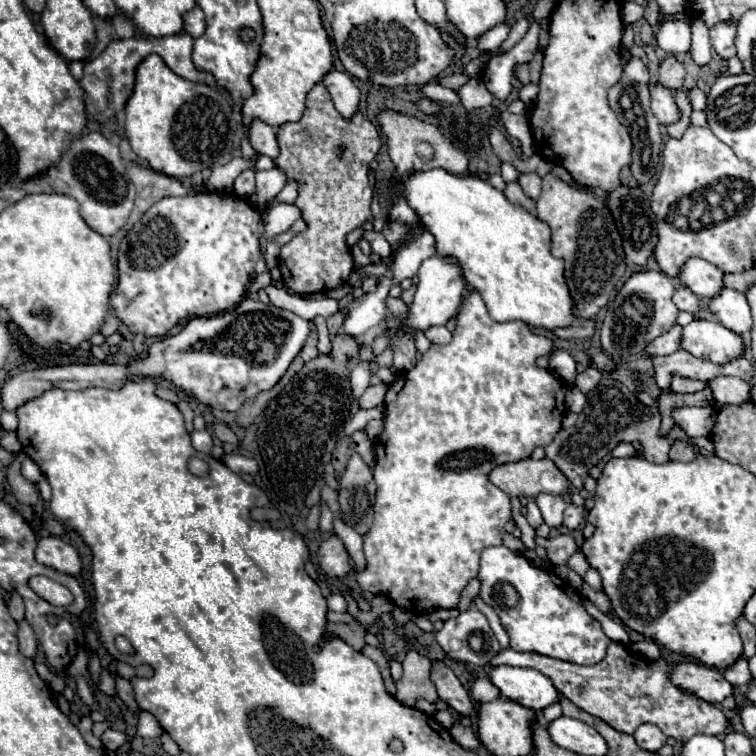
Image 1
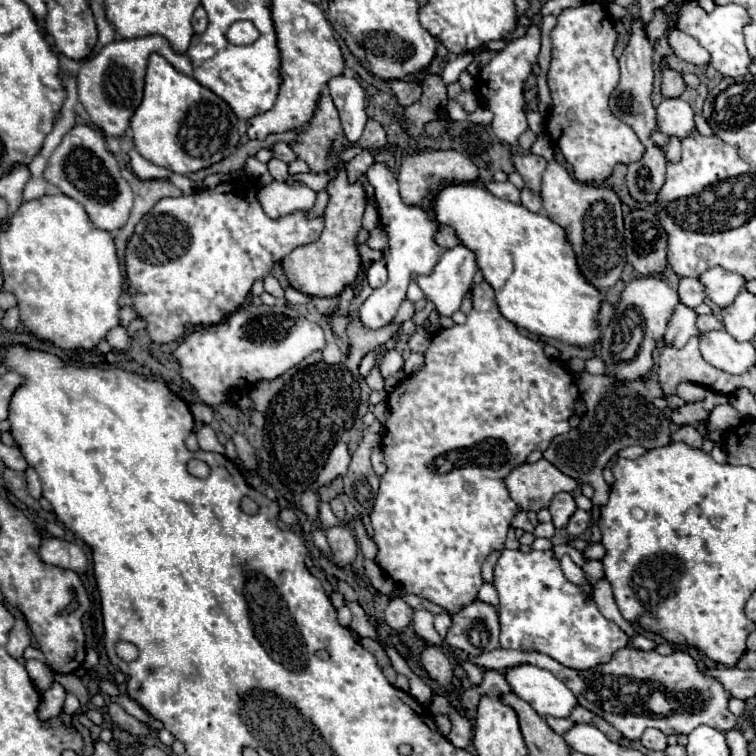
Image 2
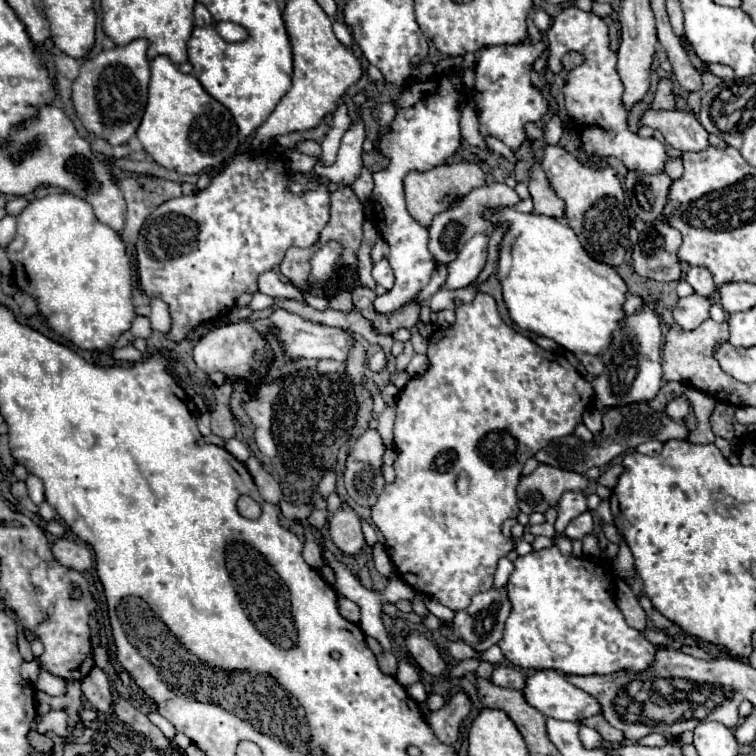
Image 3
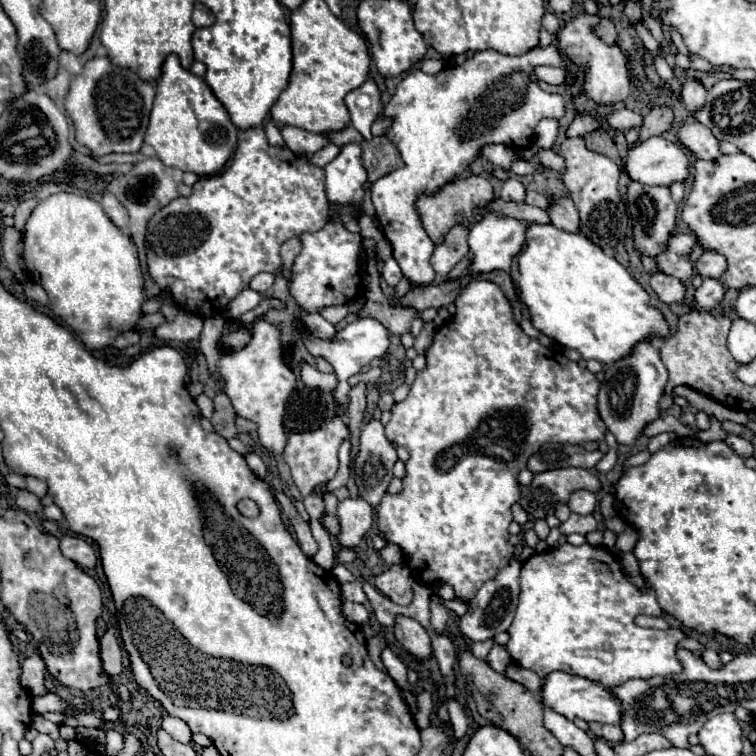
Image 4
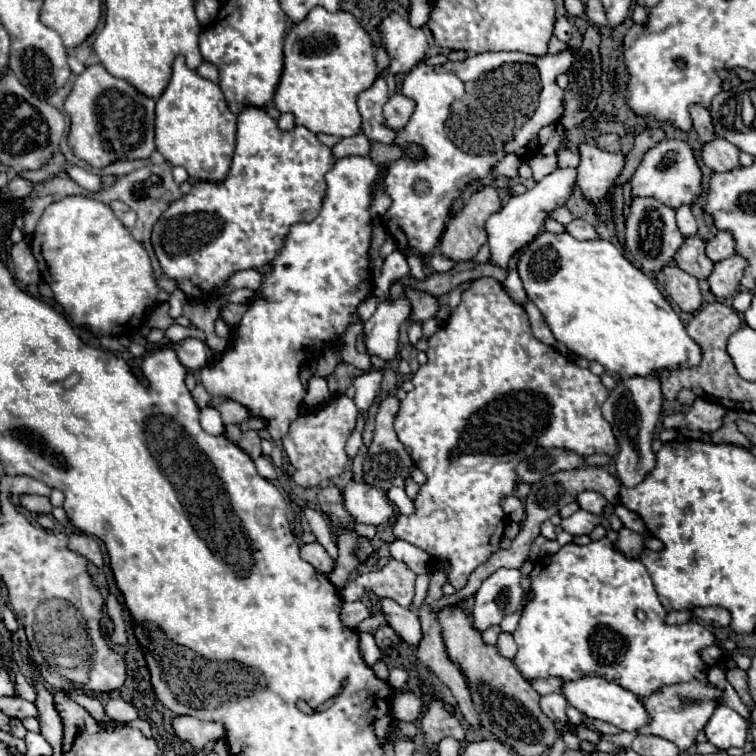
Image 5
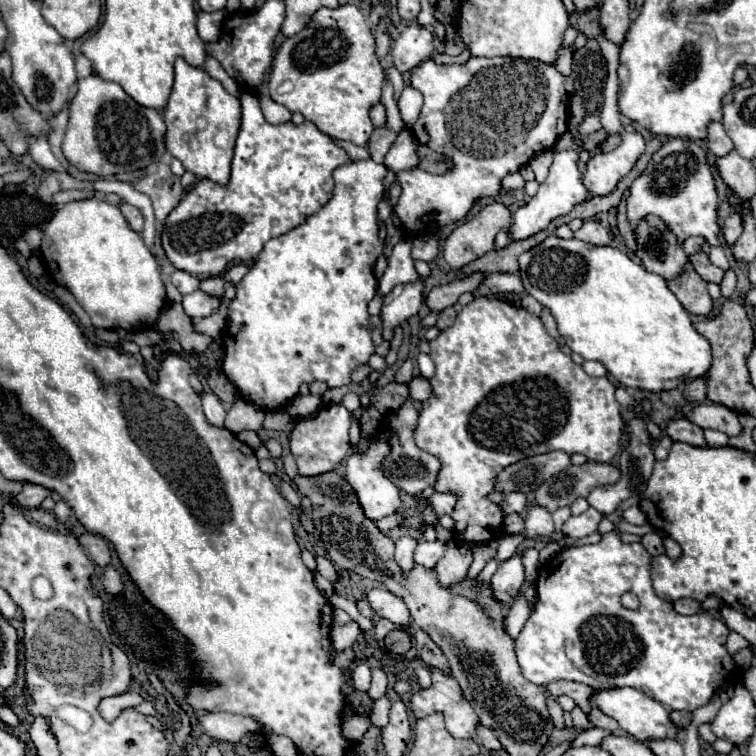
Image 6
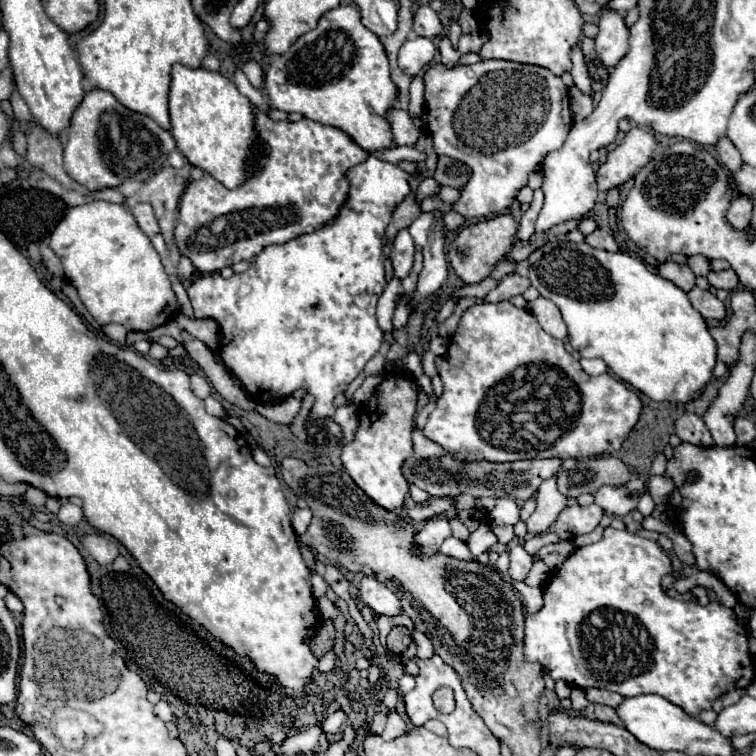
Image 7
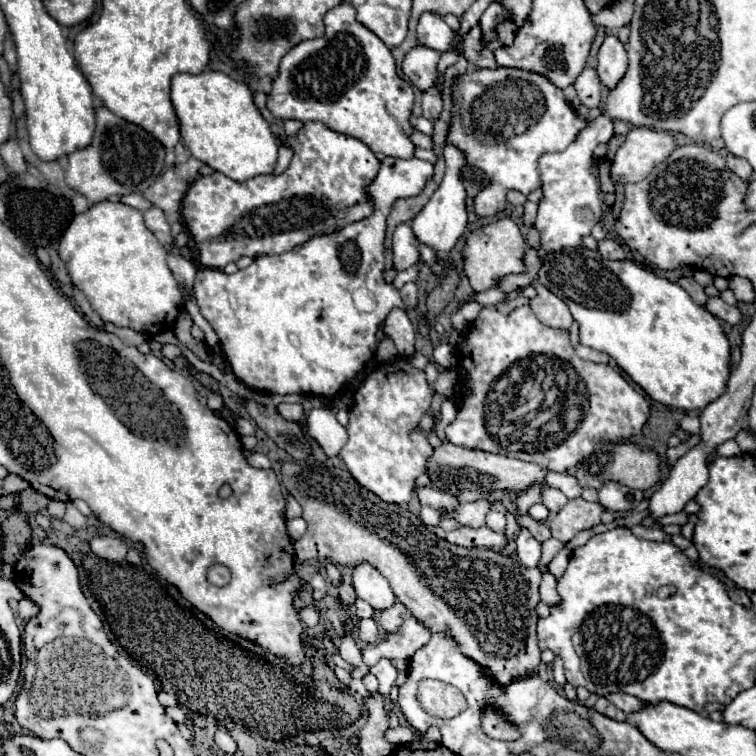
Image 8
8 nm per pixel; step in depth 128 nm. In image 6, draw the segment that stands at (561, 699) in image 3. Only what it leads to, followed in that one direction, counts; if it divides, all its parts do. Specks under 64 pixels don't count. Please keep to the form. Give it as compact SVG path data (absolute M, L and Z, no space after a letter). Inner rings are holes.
M622 686L622 688L606 688L606 690L594 690L590 696L590 704L600 708L606 716L614 718L620 728L624 732L628 732L630 736L634 736L640 742L648 742L654 738L672 738L676 736L678 728L674 728L674 724L668 720L668 708L656 700L652 700L650 696L644 696L642 692Z

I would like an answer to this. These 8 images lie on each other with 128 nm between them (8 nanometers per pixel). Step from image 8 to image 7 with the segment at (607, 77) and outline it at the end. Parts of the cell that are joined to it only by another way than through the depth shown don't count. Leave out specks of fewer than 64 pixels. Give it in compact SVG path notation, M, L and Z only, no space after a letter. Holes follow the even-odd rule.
M606 8L598 22L598 36L596 36L596 52L604 66L612 68L630 48L628 44L628 28L624 24L624 16L618 10Z

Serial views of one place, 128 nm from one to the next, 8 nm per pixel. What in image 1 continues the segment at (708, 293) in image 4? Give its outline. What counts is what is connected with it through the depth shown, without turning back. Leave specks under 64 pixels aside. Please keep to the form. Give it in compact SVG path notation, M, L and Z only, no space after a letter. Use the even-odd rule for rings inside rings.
M672 326L664 336L652 340L646 346L646 354L654 358L654 356L664 356L680 350L680 332L682 332L682 326Z

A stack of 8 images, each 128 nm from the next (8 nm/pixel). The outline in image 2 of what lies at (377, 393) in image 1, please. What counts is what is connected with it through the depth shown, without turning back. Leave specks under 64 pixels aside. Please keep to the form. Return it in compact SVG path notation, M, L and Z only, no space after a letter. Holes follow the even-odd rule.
M378 366L366 376L366 384L368 384L372 390L376 390L376 392L386 392L386 390L384 390L384 378L380 376Z

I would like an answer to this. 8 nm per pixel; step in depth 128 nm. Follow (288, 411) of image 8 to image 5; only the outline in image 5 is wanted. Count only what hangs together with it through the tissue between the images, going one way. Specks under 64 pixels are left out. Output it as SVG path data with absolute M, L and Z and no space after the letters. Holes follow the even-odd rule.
M312 376L308 382L308 392L304 398L304 404L310 408L316 408L320 404L326 404L332 398L330 390L328 390L328 382L322 376ZM222 400L222 402L214 404L214 408L222 414L224 424L240 424L240 422L248 420L248 410L242 404L236 404L232 400Z

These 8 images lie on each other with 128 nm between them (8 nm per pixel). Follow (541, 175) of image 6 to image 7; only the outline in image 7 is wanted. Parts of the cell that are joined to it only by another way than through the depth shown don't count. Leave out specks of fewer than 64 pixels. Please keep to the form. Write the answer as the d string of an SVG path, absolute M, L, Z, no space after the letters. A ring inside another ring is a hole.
M534 190L534 200L530 204L530 210L526 210L520 218L520 224L518 224L518 230L516 230L516 238L518 240L528 240L532 234L534 234L534 222L536 222L536 216L542 208L542 200L544 200L544 194L542 190Z

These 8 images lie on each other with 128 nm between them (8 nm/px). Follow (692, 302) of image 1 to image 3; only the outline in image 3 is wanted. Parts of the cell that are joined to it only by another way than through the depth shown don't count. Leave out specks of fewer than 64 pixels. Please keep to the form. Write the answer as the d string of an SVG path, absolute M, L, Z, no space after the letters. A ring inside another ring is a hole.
M690 268L686 272L686 282L694 288L694 294L704 296L704 298L710 298L716 290L712 274L706 268Z

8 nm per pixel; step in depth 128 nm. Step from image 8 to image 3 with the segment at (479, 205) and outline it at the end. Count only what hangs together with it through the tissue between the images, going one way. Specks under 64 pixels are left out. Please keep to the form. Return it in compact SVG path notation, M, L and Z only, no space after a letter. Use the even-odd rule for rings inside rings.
M518 42L508 46L488 46L480 50L478 62L476 62L476 82L472 86L472 98L478 106L478 118L480 118L480 132L482 136L492 134L498 140L502 140L512 152L516 152L524 136L524 124L540 120L546 110L548 102L542 98L540 90L536 90L530 82L530 70L534 60L544 52L546 44L530 44L530 42ZM454 72L444 76L436 74L422 82L420 80L412 82L394 102L398 114L392 122L392 132L386 134L380 142L380 154L388 160L388 166L384 170L374 172L372 204L378 212L378 220L382 222L376 224L376 228L390 246L388 262L396 276L394 288L390 288L386 294L374 300L374 310L382 316L388 316L400 310L404 304L412 302L414 296L430 282L430 276L436 268L436 260L428 250L428 230L420 226L406 210L402 180L410 170L424 172L428 168L434 168L436 164L444 164L460 146L462 138L458 128L460 92L462 92L462 78L456 76Z

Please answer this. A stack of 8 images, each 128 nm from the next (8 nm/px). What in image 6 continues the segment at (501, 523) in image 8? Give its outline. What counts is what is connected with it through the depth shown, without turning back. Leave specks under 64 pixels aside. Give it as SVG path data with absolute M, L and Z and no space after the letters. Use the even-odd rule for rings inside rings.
M508 492L506 500L502 504L502 512L510 514L510 512L522 512L526 508L526 496L522 492Z

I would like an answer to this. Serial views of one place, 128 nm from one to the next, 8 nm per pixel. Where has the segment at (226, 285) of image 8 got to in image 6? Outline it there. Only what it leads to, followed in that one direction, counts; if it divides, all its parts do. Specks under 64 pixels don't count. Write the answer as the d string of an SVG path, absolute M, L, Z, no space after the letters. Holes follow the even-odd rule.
M356 160L356 162L350 162L350 164L344 164L344 166L336 168L334 174L332 174L334 176L334 194L332 194L330 202L318 214L306 218L304 224L292 228L290 232L286 232L278 238L272 238L264 246L264 252L256 258L254 266L248 270L244 280L236 286L236 298L230 304L230 322L228 322L228 332L226 332L226 340L224 340L226 354L224 354L224 362L222 362L222 372L246 402L250 402L250 404L254 404L262 410L280 410L292 398L298 396L298 388L300 388L302 382L310 384L314 380L324 380L324 382L328 382L328 388L342 386L342 384L350 382L350 372L358 364L368 362L370 354L374 352L374 344L372 344L372 338L370 338L370 332L368 332L370 314L368 314L366 308L368 308L368 302L372 300L372 296L376 294L376 284L378 284L374 274L372 274L372 268L374 268L376 258L382 254L382 242L378 238L376 204L380 202L380 198L384 194L384 184L382 184L384 174L386 174L386 168L382 164L376 164L374 160ZM196 290L196 292L188 294L188 296L184 296L182 306L184 306L186 314L194 320L194 318L204 318L206 314L216 312L218 306L220 306L220 300L212 300L212 298L206 296L204 292Z

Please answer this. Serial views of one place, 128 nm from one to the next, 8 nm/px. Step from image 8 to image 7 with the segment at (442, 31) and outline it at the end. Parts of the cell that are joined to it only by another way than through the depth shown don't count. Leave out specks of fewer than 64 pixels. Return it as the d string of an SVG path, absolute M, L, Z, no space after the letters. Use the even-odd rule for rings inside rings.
M420 4L414 12L414 32L420 36L428 36L428 38L436 38L442 34L442 24L438 20L438 14L426 6Z

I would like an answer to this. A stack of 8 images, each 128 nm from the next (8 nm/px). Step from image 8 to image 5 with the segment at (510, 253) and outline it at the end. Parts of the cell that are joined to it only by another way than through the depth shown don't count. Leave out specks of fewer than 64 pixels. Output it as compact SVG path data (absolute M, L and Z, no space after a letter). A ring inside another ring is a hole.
M484 186L472 194L464 208L448 218L440 236L442 254L456 262L474 258L478 248L486 242L484 220L488 220L488 216L498 210L500 198L492 186Z

